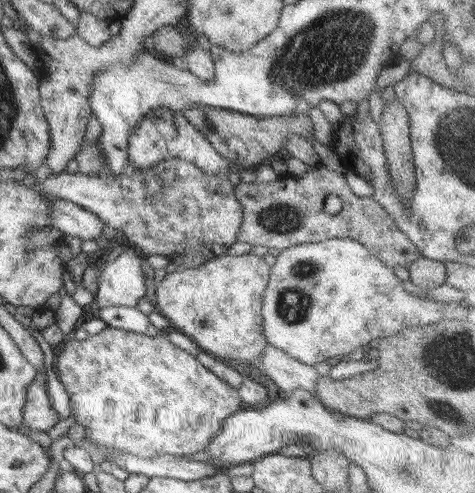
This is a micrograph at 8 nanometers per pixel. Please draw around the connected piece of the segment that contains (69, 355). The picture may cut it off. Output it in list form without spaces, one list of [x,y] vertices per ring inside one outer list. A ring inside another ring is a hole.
[[[106,327],[85,340],[66,339],[63,351],[56,357],[57,375],[69,394],[75,426],[85,428],[85,438],[99,446],[100,455],[131,453],[141,458],[173,454],[185,456],[205,451],[211,439],[221,431],[223,420],[242,409],[238,389],[205,367],[195,356],[175,346],[168,335],[155,337]]]

